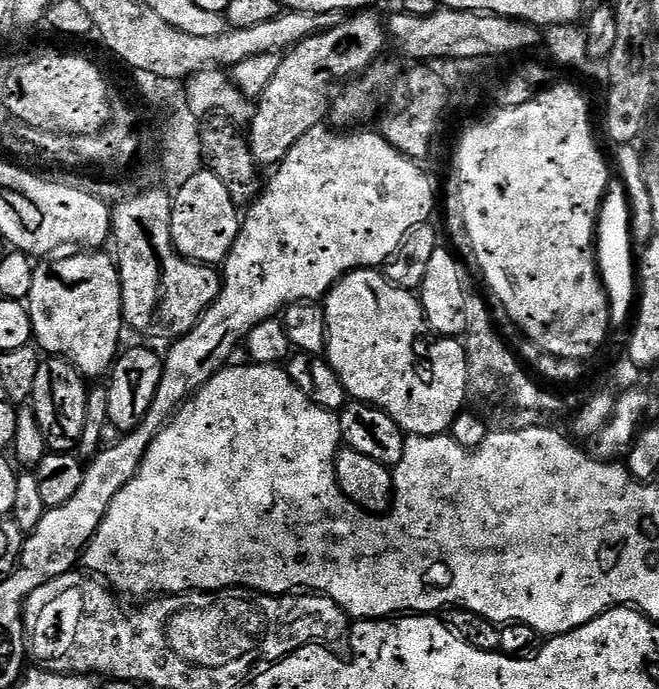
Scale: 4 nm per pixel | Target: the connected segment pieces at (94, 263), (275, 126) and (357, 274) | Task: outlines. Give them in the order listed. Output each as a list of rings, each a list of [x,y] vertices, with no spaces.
[[[104,250],[73,252],[76,252],[73,256],[64,256],[61,260],[48,258],[36,264],[34,286],[30,286],[30,294],[26,301],[32,323],[32,335],[41,353],[67,360],[81,377],[104,378],[111,373],[116,357],[121,351],[119,334],[125,326],[120,269],[116,267],[115,259],[109,253],[107,256]]]
[[[356,10],[347,18],[341,18],[334,27],[327,28],[325,32],[315,32],[287,49],[278,70],[254,104],[250,121],[252,132],[249,131],[247,137],[257,164],[279,164],[290,146],[294,146],[306,130],[321,127],[329,115],[338,86],[363,74],[381,59],[383,52],[380,51],[389,40],[385,21],[382,16],[380,20],[376,10]]]
[[[359,268],[346,275],[335,284],[322,301],[322,307],[326,314],[326,334],[328,335],[328,347],[326,359],[328,364],[338,374],[342,386],[348,391],[353,401],[362,404],[371,404],[373,408],[381,408],[396,425],[408,436],[443,436],[452,427],[456,417],[465,411],[468,400],[468,359],[464,353],[464,345],[456,338],[441,338],[433,332],[424,316],[424,307],[419,299],[409,289],[399,288],[388,279],[383,271],[375,268]]]

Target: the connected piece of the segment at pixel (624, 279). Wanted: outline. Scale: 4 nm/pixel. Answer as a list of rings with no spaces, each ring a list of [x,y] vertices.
[[[614,180],[608,185],[608,191],[605,193],[604,202],[600,207],[600,214],[597,219],[597,267],[600,269],[601,280],[604,283],[604,290],[608,296],[609,319],[613,327],[622,325],[627,318],[629,321],[636,300],[636,270],[634,267],[634,256],[632,260],[632,248],[634,249],[634,246],[630,233],[631,208],[628,206],[627,193],[624,191],[623,183]]]

